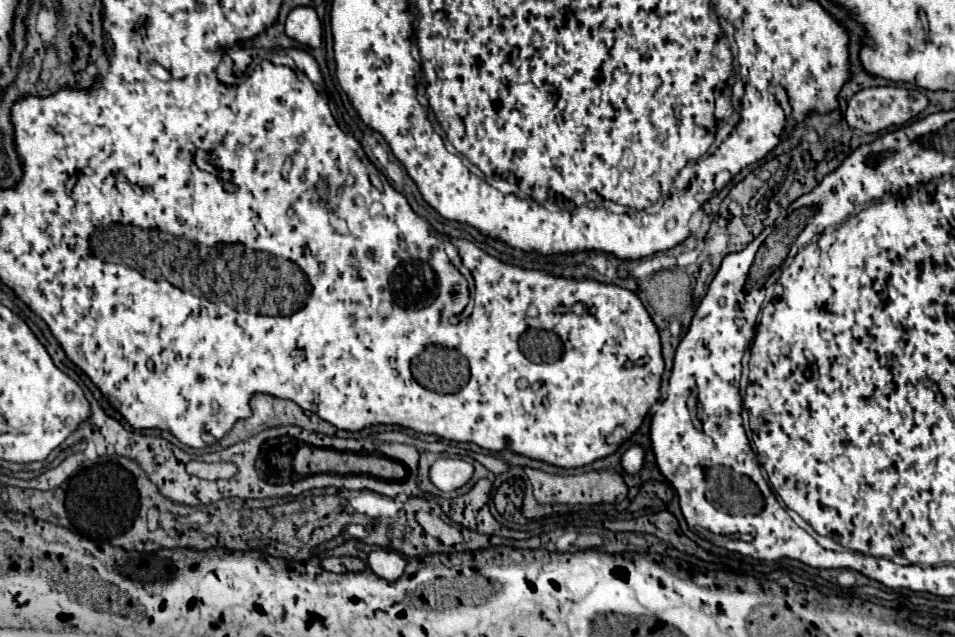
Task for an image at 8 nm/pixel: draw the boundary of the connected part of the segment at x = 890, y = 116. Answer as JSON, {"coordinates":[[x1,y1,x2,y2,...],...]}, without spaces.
{"coordinates":[[883,86,883,88,867,88,857,92,849,106,847,106,847,122,853,128,859,128,863,132,881,132,891,126,903,126,909,120,913,120,917,114,921,114,927,108,929,100,919,90,907,90,899,86]]}

